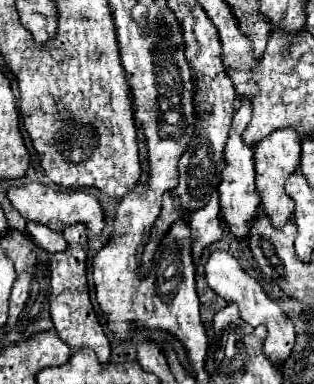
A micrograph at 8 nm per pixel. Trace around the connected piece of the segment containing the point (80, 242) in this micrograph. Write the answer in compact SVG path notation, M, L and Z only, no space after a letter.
M75 224L63 230L63 236L67 240L67 250L57 252L51 256L51 320L55 324L55 330L63 342L69 346L87 346L93 348L99 360L109 360L111 346L103 332L101 322L97 320L97 314L93 310L93 304L89 300L87 292L87 278L85 278L85 260L87 260L87 236L85 236L85 224Z

